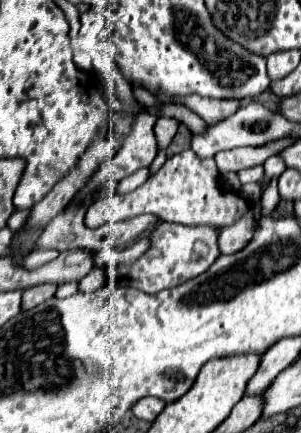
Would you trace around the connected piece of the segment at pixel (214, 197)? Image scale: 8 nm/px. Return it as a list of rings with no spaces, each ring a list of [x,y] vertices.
[[[184,150],[170,160],[154,174],[148,178],[140,188],[136,188],[130,194],[114,194],[96,200],[84,217],[84,223],[88,228],[95,229],[105,223],[119,222],[138,216],[138,214],[158,214],[160,220],[164,222],[178,222],[186,226],[230,226],[234,224],[248,208],[248,202],[240,198],[234,192],[222,192],[220,190],[220,178],[218,178],[218,168],[214,158],[198,158],[192,150]]]

